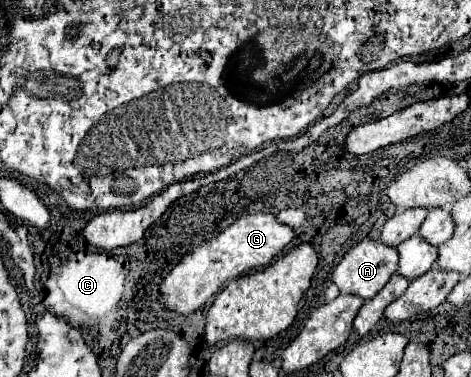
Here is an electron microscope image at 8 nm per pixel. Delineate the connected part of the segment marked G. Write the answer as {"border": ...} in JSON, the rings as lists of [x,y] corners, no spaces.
{"border":[[[254,213],[244,215],[238,221],[234,221],[230,227],[226,227],[216,237],[204,241],[202,245],[194,247],[190,253],[186,253],[180,263],[162,279],[160,283],[160,295],[158,301],[180,315],[190,315],[204,307],[208,299],[220,289],[246,273],[248,269],[260,269],[272,263],[276,255],[294,239],[294,231],[282,223],[276,221],[272,213]]]}

